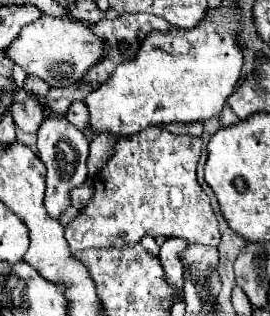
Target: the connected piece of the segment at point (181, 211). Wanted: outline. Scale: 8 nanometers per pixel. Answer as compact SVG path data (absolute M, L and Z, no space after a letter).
M147 127L147 131L141 131L139 135L127 137L127 139L117 139L115 149L113 149L113 157L105 163L105 167L99 171L99 179L95 181L95 195L91 197L91 201L87 203L85 209L81 209L79 217L75 221L69 223L67 227L67 235L71 233L71 251L81 251L81 249L91 249L91 247L123 247L123 245L135 245L141 241L141 237L151 235L151 237L181 237L187 243L203 243L203 245L219 245L219 229L217 229L217 219L215 213L211 209L209 197L205 195L205 191L201 189L199 181L197 181L197 161L201 155L201 137L191 137L191 135L173 135L169 133L165 127Z

